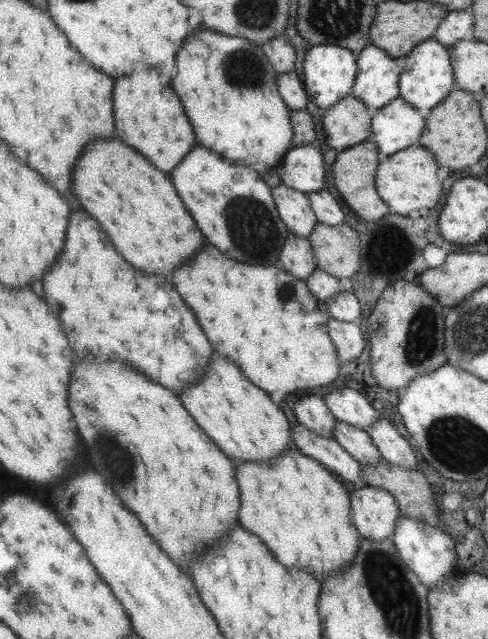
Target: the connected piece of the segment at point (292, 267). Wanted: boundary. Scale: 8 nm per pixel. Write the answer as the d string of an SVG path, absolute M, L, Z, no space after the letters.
M288 233L280 249L279 267L296 279L304 280L317 268L312 248L307 238Z

